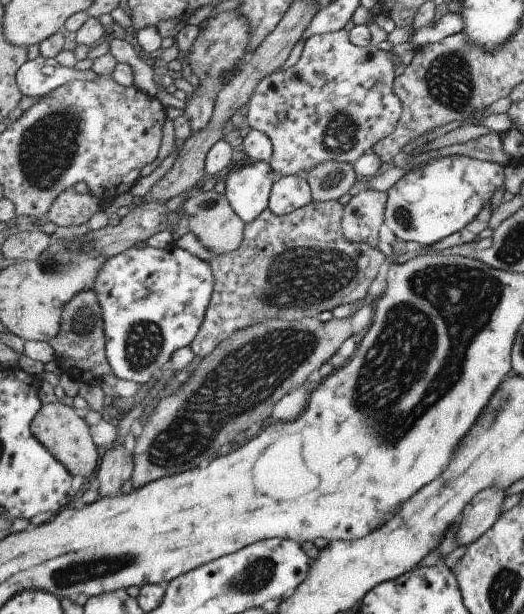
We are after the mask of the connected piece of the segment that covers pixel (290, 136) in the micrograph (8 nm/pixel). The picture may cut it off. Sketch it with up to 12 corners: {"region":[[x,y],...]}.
{"region":[[305,40],[246,105],[269,168],[353,163],[400,119],[394,58]]}

